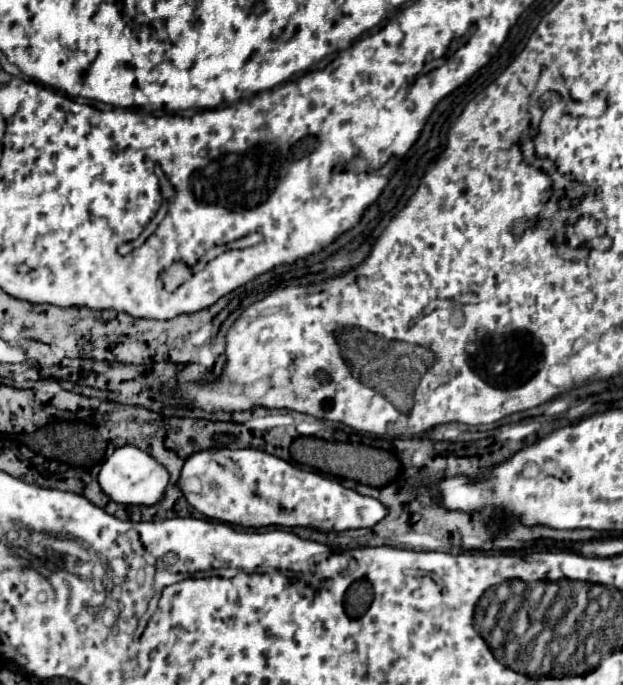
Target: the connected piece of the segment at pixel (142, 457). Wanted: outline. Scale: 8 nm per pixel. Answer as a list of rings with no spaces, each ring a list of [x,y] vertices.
[[[123,446],[117,448],[101,466],[99,472],[99,484],[111,500],[121,502],[121,504],[157,504],[163,498],[163,492],[169,484],[169,474],[167,470],[155,462],[151,456],[147,456],[143,450],[135,446]]]

